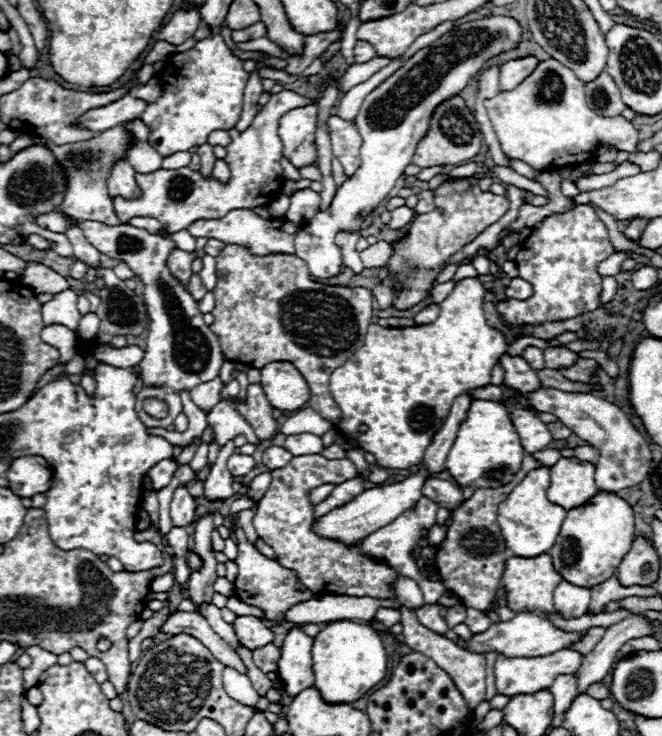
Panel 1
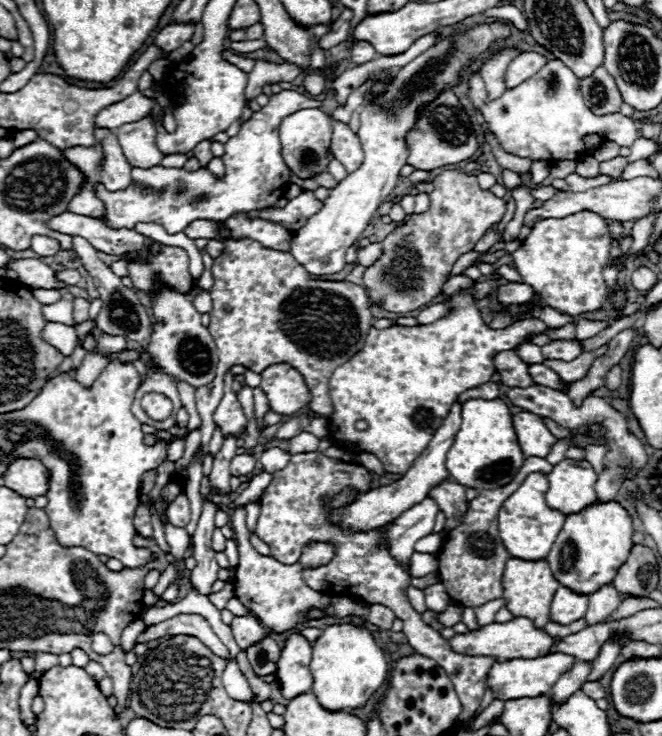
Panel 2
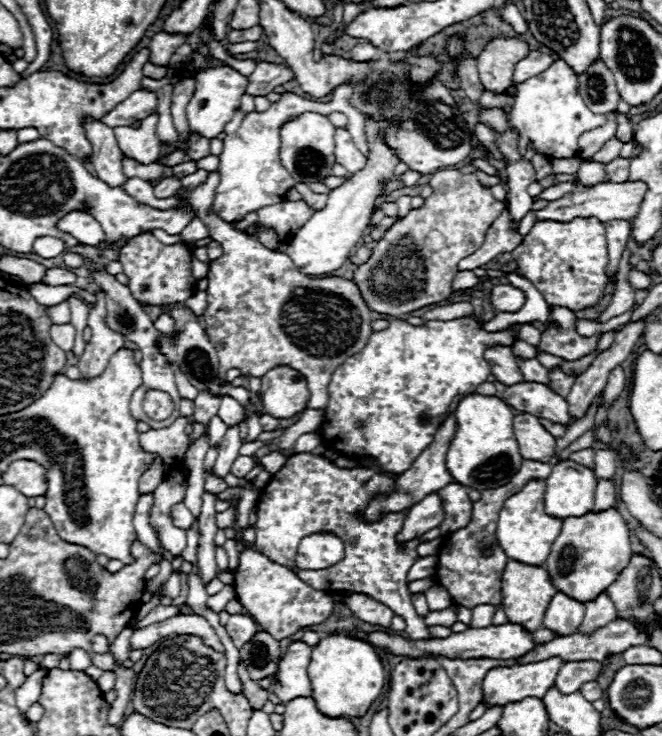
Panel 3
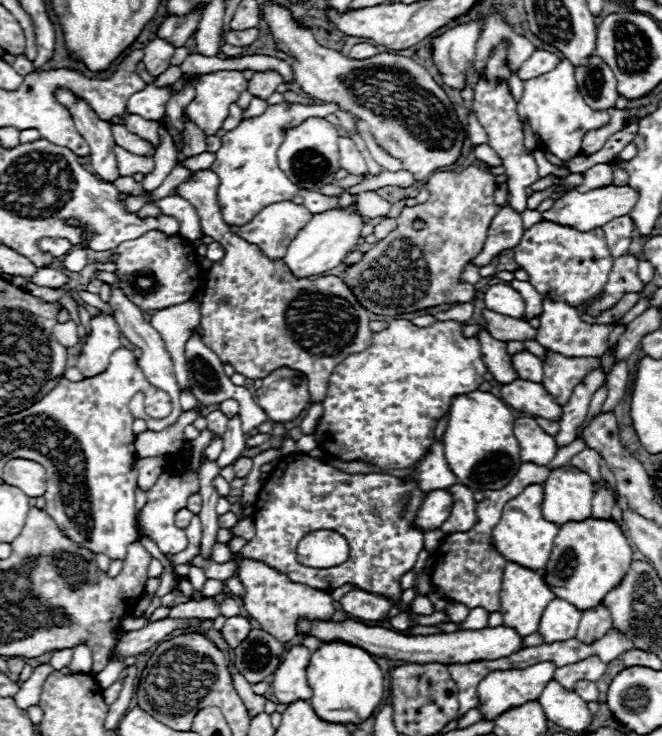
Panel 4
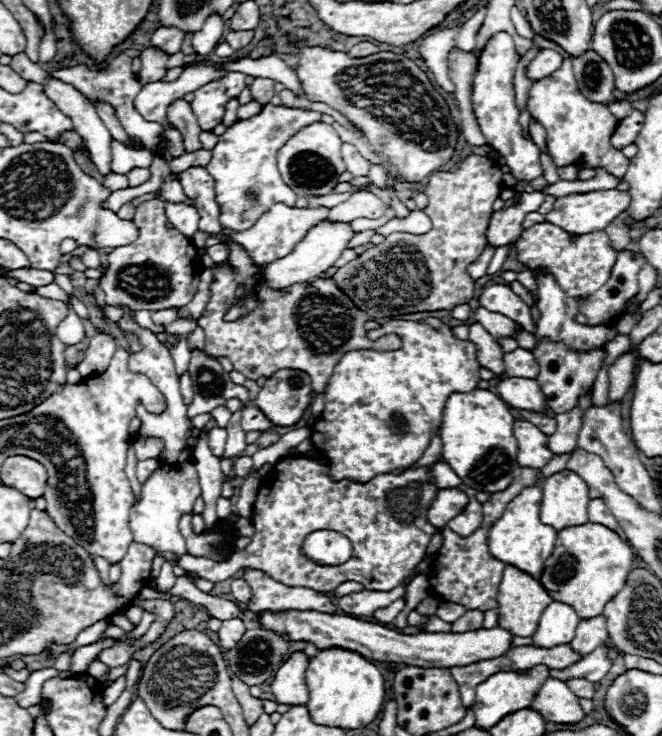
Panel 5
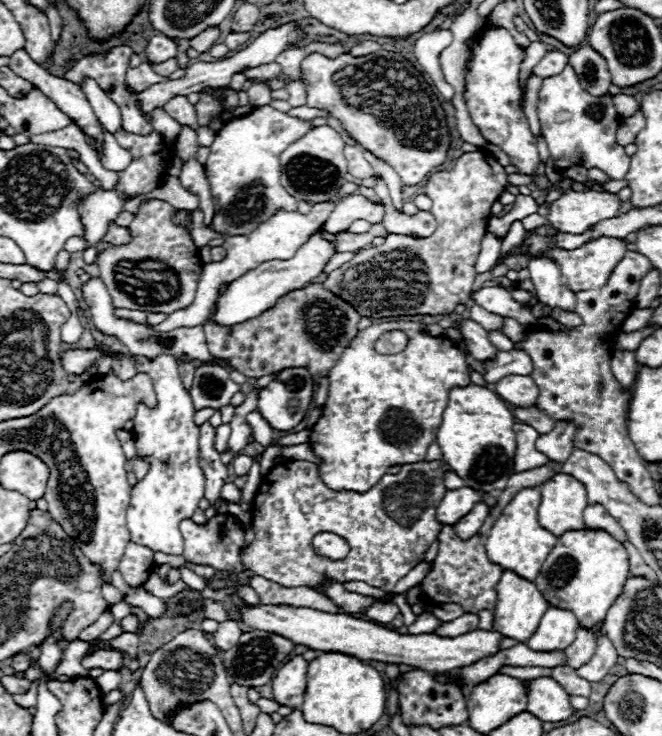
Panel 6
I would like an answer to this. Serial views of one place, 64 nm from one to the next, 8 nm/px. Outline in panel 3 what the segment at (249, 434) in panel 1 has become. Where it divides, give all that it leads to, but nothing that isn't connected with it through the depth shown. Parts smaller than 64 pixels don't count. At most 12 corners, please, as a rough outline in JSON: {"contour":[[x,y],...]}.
{"contour":[[224,396],[218,418],[228,426],[244,422],[244,408]]}

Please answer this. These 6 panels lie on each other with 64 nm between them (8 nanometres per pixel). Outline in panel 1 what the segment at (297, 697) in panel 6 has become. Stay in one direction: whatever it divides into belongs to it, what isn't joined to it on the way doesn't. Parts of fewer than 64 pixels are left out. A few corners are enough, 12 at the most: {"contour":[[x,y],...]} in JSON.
{"contour":[[292,628],[278,676],[288,696],[314,686],[312,638]]}

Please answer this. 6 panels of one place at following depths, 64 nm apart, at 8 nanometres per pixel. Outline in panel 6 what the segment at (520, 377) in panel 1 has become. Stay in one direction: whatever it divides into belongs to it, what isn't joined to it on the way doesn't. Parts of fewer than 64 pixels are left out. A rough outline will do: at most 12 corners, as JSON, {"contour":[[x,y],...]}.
{"contour":[[472,320],[456,324],[462,328],[470,354],[486,362],[498,350],[488,332]]}

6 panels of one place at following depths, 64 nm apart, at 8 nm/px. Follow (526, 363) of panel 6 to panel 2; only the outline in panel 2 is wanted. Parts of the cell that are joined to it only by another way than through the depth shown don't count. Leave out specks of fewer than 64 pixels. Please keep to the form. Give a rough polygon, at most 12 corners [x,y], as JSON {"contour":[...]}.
{"contour":[[530,364],[536,384],[568,392],[566,384],[554,370],[544,364]]}

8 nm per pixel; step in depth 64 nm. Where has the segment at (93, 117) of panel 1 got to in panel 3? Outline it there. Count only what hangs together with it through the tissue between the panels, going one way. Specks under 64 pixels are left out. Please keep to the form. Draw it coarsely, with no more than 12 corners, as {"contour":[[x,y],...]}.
{"contour":[[138,90],[100,122],[130,126],[158,106],[154,92]]}

